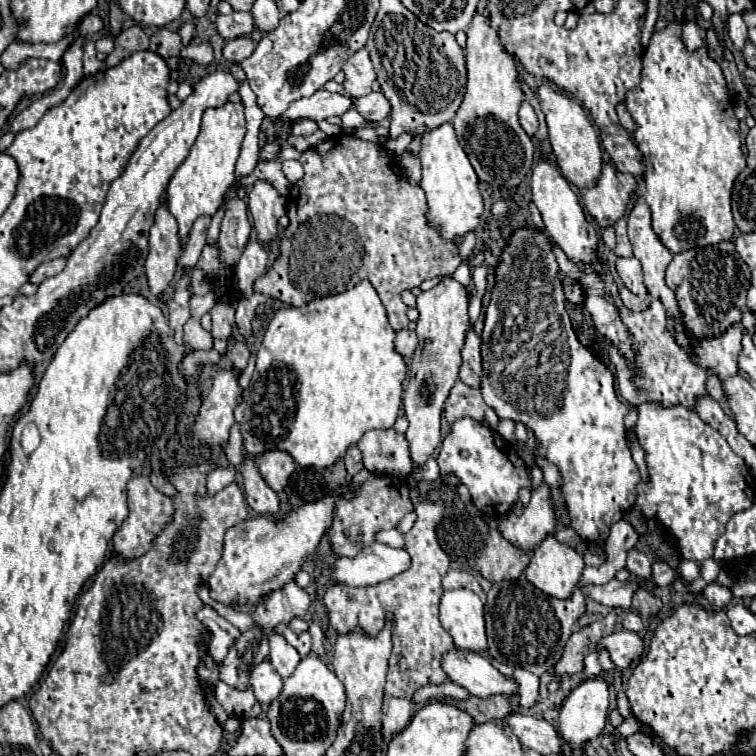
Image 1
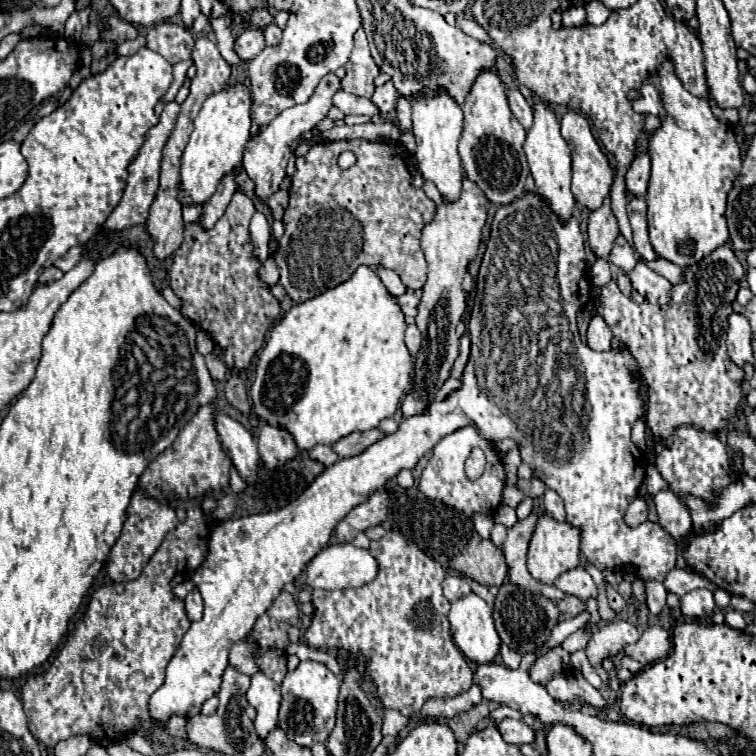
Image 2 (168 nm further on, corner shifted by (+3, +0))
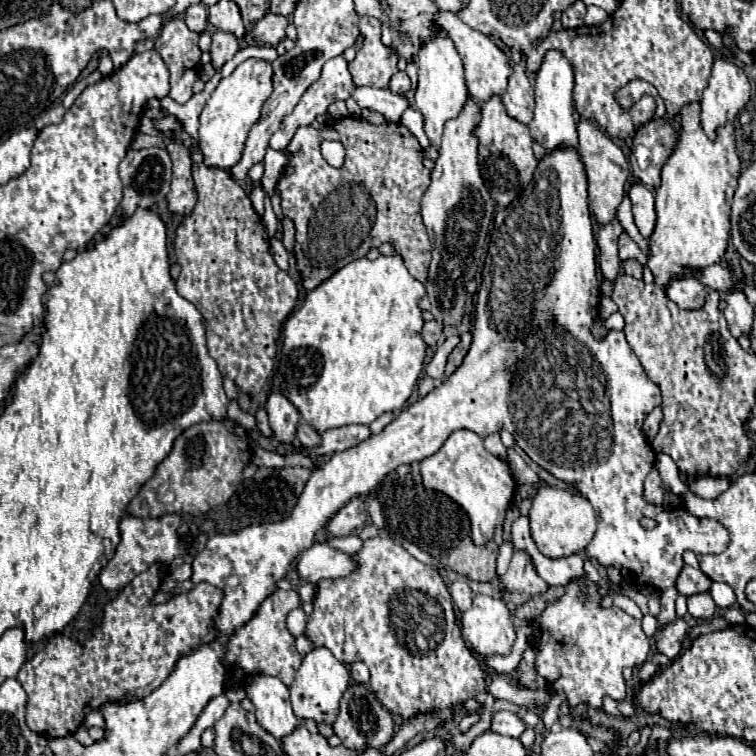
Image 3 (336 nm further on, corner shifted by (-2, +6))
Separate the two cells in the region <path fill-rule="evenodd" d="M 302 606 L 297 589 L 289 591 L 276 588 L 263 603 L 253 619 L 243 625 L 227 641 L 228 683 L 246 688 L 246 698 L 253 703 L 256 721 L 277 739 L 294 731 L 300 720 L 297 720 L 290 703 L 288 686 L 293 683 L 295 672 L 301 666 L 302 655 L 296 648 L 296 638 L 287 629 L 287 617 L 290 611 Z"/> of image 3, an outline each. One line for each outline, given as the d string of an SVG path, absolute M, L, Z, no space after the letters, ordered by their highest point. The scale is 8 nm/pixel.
M276 588L276 591L261 603L253 619L231 635L224 658L229 669L229 684L245 687L247 677L257 674L279 677L286 686L293 683L295 672L301 666L302 655L297 651L296 638L287 629L287 617L290 611L300 606L302 602L297 589L284 591Z
M251 675L246 680L246 698L253 703L256 721L277 739L294 731L297 720L290 703L290 694L279 677L271 675Z

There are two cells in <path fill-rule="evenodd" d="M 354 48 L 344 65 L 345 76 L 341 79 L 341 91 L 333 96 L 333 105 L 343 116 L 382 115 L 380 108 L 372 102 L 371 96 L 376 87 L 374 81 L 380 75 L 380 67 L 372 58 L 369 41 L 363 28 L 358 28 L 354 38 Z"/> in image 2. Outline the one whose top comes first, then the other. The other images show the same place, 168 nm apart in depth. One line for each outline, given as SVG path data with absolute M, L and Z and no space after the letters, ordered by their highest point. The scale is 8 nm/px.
M358 28L353 41L352 54L344 65L345 76L341 79L341 90L371 98L376 89L374 81L381 73L380 67L372 58L369 41L363 28Z
M343 90L334 94L333 105L341 111L343 116L362 115L371 118L373 115L382 115L380 108L372 102L371 98L358 96Z

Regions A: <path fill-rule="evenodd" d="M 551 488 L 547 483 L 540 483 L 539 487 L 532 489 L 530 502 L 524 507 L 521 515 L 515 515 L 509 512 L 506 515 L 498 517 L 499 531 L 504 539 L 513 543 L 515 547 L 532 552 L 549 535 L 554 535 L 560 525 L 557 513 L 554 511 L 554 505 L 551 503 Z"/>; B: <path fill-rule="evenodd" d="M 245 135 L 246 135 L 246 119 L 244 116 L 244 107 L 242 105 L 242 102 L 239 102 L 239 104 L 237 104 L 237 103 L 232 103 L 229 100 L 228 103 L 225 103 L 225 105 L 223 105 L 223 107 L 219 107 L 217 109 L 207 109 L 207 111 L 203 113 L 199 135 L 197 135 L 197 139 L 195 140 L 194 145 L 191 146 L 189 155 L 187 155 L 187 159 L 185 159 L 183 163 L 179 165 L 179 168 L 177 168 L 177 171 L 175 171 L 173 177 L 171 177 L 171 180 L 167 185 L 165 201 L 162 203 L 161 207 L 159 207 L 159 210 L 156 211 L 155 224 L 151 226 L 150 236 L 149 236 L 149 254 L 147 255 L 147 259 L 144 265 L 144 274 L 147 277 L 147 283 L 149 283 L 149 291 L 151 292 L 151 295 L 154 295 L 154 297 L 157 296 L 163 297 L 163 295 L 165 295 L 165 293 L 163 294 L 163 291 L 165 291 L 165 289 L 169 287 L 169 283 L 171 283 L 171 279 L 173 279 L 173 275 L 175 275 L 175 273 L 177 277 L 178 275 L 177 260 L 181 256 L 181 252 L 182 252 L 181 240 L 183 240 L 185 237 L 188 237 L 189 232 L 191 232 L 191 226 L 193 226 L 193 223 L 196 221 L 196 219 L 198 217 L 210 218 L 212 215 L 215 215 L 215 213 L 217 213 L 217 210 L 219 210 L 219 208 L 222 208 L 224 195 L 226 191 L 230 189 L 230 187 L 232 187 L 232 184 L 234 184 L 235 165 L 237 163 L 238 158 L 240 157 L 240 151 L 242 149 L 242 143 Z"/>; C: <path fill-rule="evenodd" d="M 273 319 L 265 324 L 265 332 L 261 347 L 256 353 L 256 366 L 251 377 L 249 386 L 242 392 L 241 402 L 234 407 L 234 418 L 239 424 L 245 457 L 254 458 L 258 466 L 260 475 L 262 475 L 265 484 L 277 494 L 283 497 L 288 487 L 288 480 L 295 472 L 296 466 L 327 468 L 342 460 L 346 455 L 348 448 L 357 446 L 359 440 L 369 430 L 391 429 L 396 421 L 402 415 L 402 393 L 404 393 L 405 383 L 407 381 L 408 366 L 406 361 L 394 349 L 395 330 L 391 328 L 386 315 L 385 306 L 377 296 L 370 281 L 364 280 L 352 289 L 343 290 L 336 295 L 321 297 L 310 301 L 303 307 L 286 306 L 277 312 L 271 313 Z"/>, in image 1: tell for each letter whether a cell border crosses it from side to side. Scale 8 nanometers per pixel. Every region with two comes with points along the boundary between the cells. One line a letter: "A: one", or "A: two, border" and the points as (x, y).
A: one
B: two, border (165, 201), (168, 212), (177, 223), (177, 235), (180, 240)
C: two, border (255, 459), (264, 451), (277, 449), (284, 451), (296, 465)

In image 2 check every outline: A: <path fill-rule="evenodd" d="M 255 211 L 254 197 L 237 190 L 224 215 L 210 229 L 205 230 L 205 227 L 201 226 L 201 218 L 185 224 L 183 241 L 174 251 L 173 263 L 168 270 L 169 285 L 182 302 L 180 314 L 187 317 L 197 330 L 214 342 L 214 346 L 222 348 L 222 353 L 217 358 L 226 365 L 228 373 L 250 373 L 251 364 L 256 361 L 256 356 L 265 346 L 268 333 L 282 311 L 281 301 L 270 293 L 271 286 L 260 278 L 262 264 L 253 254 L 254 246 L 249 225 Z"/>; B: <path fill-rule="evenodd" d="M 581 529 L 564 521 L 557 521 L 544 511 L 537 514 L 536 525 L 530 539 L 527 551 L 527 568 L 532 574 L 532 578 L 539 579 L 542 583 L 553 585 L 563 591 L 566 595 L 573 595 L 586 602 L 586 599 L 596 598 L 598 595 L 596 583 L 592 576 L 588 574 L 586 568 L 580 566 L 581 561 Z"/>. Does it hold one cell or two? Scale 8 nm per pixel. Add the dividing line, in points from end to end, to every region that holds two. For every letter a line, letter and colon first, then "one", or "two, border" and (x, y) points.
A: one
B: two, border (578, 564), (563, 572), (553, 584)

